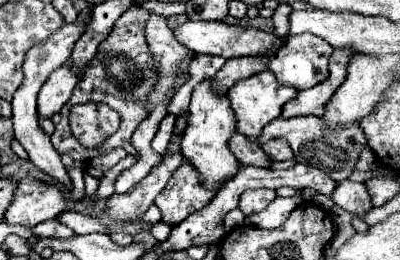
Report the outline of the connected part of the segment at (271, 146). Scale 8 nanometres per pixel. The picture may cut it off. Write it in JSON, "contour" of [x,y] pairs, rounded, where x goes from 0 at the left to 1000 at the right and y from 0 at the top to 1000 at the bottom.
{"contour":[[[675,535],[655,558],[655,573],[680,619],[715,619],[715,612],[735,604],[725,581],[725,558],[710,535]]]}

